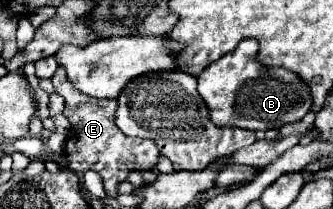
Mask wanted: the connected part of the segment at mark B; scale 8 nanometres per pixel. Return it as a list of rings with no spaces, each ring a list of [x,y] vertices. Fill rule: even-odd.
[[[245,39],[235,51],[211,63],[197,77],[199,95],[209,107],[211,121],[217,125],[233,125],[251,131],[267,131],[285,123],[299,121],[311,109],[311,89],[293,71],[283,67],[265,67],[257,59],[257,39]],[[253,63],[263,69],[263,79],[253,79]]]

